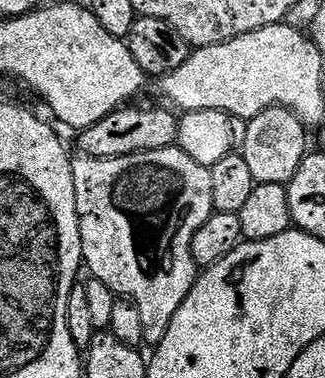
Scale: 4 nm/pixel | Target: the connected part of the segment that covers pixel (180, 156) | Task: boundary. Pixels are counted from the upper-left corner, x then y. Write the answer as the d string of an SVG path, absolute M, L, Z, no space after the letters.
M178 146L147 148L127 156L90 154L87 160L75 159L73 166L85 267L90 267L93 279L106 284L114 294L128 298L140 310L142 339L147 345L157 346L200 275L200 265L194 258L194 239L215 213L210 168Z

